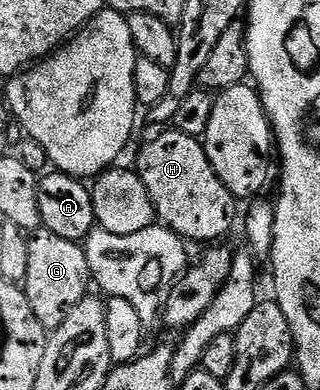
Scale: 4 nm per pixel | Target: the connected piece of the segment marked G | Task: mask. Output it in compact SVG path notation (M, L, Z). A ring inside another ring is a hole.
M44 228L32 231L29 247L31 253L23 289L31 304L31 312L35 312L35 320L39 320L39 324L51 332L59 328L59 324L67 320L71 308L75 308L75 304L90 293L91 275L85 248L80 242L63 240L63 236L55 236L55 232Z

